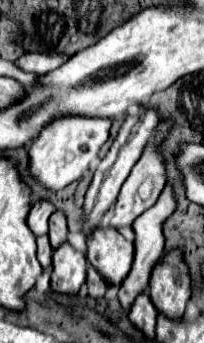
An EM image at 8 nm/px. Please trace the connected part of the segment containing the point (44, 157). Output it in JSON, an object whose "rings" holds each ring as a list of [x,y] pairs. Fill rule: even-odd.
{"rings":[[[77,114],[51,120],[49,124],[45,124],[45,128],[29,146],[31,176],[37,178],[49,190],[61,190],[67,184],[79,180],[89,170],[89,166],[97,160],[101,146],[109,138],[111,124],[113,124],[111,118],[89,118]]]}

